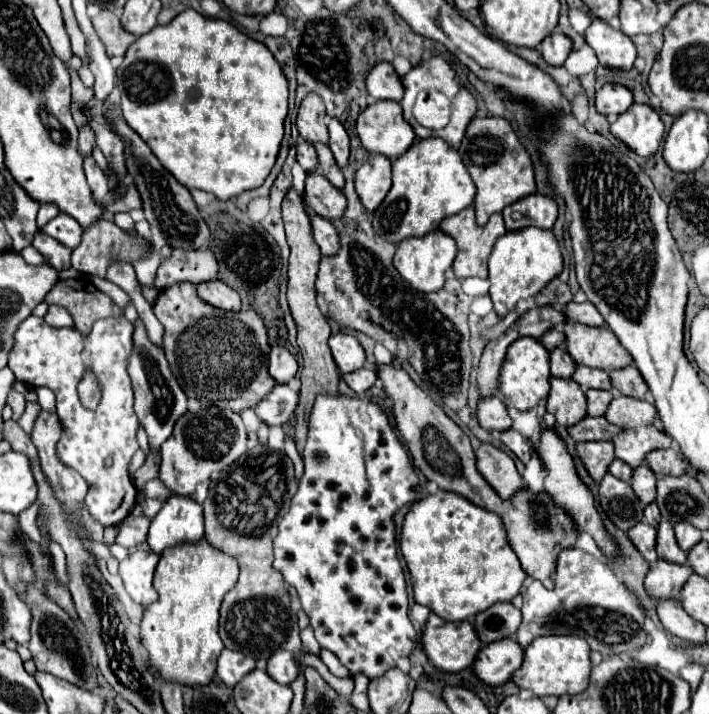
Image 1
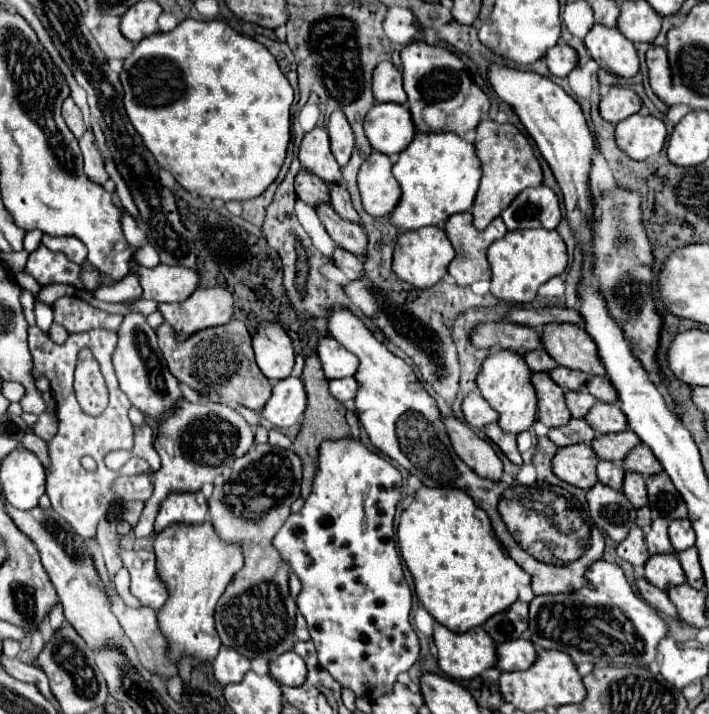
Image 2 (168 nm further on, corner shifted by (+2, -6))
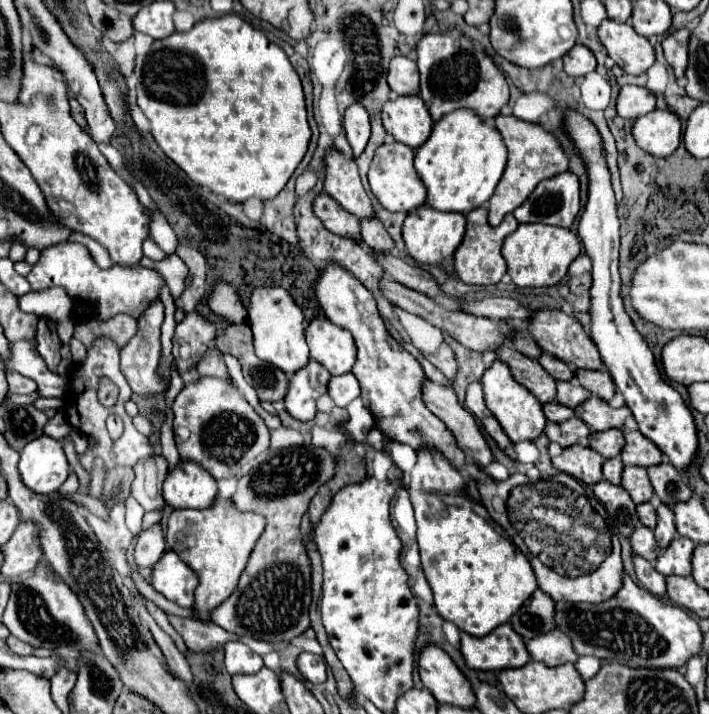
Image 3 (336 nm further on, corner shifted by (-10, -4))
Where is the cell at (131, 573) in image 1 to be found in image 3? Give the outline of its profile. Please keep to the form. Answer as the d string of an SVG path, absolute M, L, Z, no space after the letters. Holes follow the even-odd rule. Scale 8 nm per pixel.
M168 550L152 570L152 586L168 600L184 608L192 608L198 578L196 572L182 562L176 552Z

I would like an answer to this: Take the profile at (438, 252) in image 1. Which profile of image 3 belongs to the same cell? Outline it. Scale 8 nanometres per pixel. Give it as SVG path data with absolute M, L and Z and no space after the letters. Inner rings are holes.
M420 206L408 212L402 226L406 250L420 264L442 264L444 258L452 258L464 238L464 232L466 232L464 214L440 214L440 210L428 210L428 206Z

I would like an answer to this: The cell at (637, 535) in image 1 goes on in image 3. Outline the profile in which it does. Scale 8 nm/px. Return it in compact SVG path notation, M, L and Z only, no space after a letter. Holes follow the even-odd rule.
M638 526L630 534L630 544L632 544L634 554L646 558L648 562L654 562L660 554L660 546L656 546L656 538L654 538L652 530L646 528L646 526Z

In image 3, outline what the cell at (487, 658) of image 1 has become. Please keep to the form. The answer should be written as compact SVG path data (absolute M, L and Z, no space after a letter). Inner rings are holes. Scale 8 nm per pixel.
M552 630L544 636L532 638L528 642L528 652L530 652L532 660L544 662L548 666L560 666L566 662L576 664L580 658L572 650L572 642L568 642L568 638L564 638L564 634L560 634L560 630Z

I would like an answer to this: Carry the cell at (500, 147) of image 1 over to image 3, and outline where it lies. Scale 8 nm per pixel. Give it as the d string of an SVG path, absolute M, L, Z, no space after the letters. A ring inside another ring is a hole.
M498 114L496 128L500 130L500 134L506 142L506 148L508 148L508 166L502 174L502 180L498 182L498 188L494 190L492 198L488 200L488 204L490 204L490 218L488 220L492 226L498 226L506 214L514 212L532 194L532 190L538 186L538 182L552 178L560 172L566 172L568 162L570 162L570 158L562 150L560 142L550 132L546 132L540 124L524 122L516 116ZM528 156L530 156L530 164L528 164Z

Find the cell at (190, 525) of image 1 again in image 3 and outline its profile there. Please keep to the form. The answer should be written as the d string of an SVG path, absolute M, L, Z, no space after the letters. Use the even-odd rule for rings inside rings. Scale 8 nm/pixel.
M180 458L164 480L164 500L172 508L208 508L216 492L216 480L194 460Z

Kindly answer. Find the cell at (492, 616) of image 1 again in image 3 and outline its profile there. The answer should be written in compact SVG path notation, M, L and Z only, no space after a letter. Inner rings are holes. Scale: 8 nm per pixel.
M536 590L530 600L510 618L510 626L524 638L530 640L534 636L546 634L556 628L554 622L554 600L544 594L542 590Z

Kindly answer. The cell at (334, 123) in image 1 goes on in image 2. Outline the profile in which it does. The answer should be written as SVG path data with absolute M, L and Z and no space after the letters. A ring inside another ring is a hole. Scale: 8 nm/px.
M334 110L328 118L328 136L330 136L330 146L336 162L344 168L350 160L350 152L354 148L354 134L340 110Z

